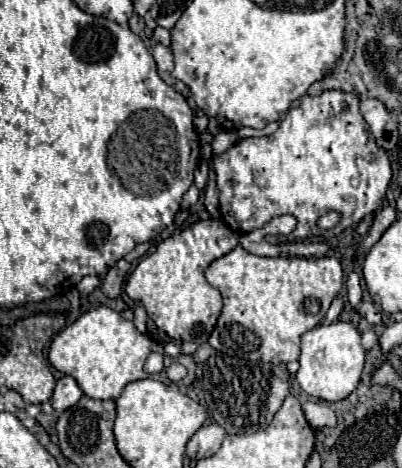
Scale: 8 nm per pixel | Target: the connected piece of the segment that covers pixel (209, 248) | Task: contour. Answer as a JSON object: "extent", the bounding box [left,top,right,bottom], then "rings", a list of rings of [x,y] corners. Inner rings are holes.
{"extent":[124,220,238,344],"rings":[[[200,220],[200,222],[184,228],[182,232],[176,232],[168,240],[160,242],[152,254],[142,258],[138,262],[136,270],[130,274],[124,290],[134,302],[138,302],[146,308],[146,314],[156,322],[158,330],[166,332],[172,340],[204,344],[204,342],[208,342],[208,338],[214,330],[214,324],[220,316],[220,310],[222,310],[222,296],[214,286],[210,286],[206,282],[204,270],[216,258],[228,254],[236,244],[238,244],[238,234],[232,232],[224,222],[220,222],[220,220]]]}

